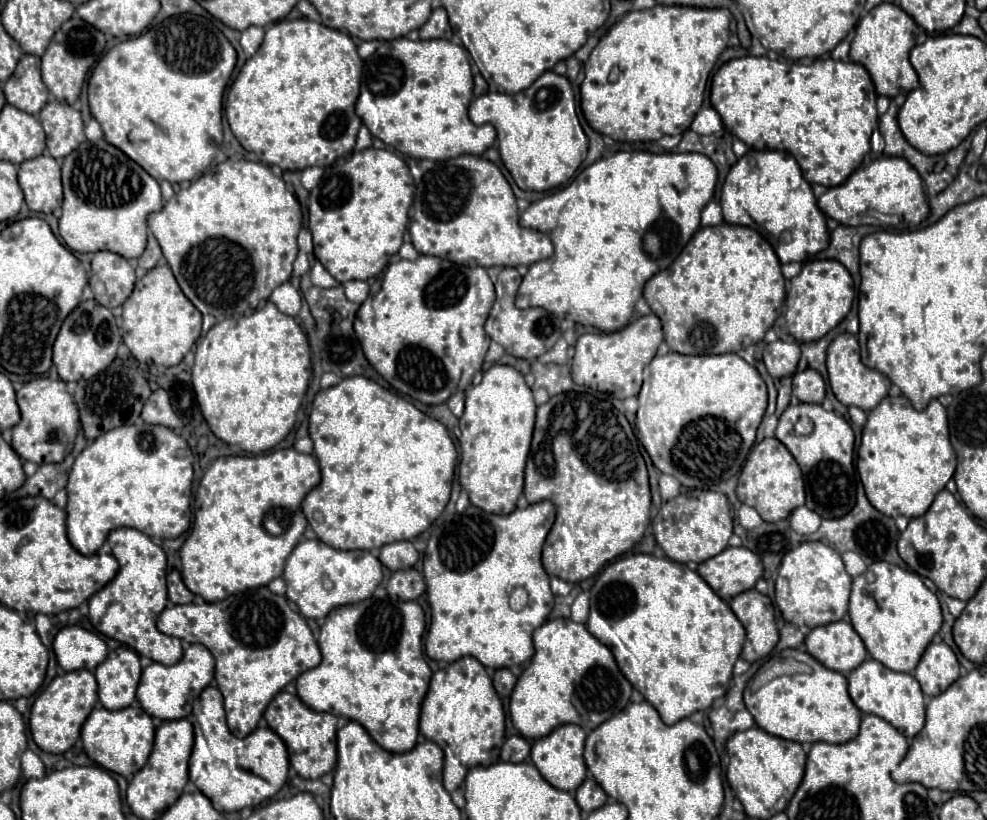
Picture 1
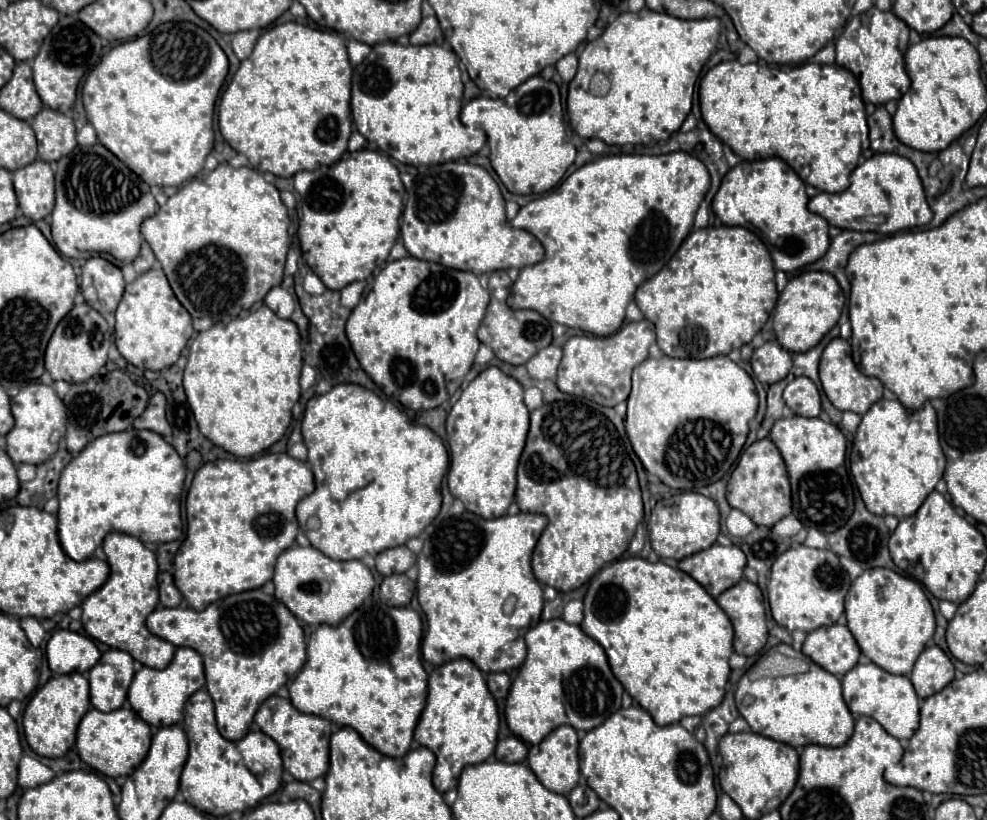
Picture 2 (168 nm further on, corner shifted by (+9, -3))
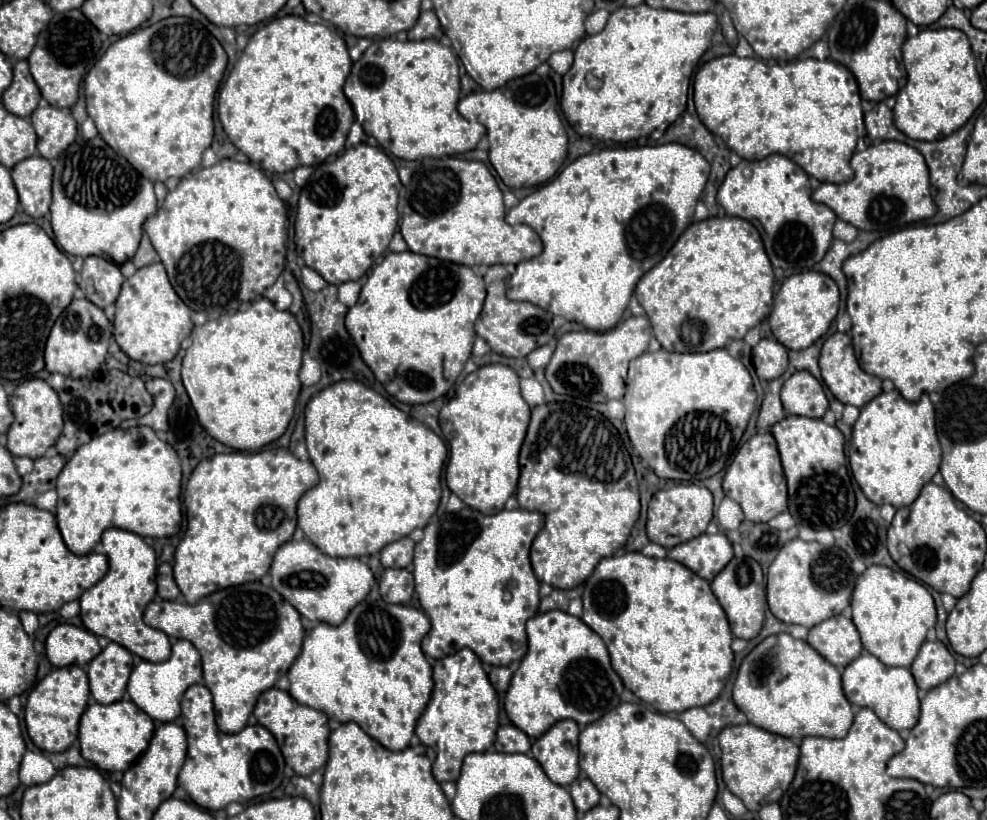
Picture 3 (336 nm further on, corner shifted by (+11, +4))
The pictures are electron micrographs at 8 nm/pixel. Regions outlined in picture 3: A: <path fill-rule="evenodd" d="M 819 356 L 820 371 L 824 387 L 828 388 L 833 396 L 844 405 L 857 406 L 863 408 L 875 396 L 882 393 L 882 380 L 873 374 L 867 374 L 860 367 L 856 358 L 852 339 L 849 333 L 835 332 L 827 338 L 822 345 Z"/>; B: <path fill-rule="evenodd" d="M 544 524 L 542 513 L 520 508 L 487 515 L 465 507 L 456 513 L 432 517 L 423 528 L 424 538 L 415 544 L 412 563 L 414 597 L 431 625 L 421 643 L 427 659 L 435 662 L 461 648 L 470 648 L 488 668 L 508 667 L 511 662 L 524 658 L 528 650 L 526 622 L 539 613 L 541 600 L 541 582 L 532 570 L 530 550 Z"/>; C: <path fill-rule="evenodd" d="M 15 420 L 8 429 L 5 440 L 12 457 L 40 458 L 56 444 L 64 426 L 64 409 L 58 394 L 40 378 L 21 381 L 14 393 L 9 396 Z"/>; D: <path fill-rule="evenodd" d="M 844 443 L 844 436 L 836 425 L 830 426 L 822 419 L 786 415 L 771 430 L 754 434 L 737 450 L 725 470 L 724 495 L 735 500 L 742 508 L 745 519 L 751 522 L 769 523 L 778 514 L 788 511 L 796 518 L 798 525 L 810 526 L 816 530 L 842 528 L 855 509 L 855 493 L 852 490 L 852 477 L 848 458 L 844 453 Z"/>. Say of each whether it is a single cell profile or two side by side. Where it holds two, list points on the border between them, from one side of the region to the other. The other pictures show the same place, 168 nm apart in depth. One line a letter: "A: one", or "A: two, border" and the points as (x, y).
A: one
B: one
C: one
D: two, border (770, 430), (776, 443), (786, 481), (787, 510)

